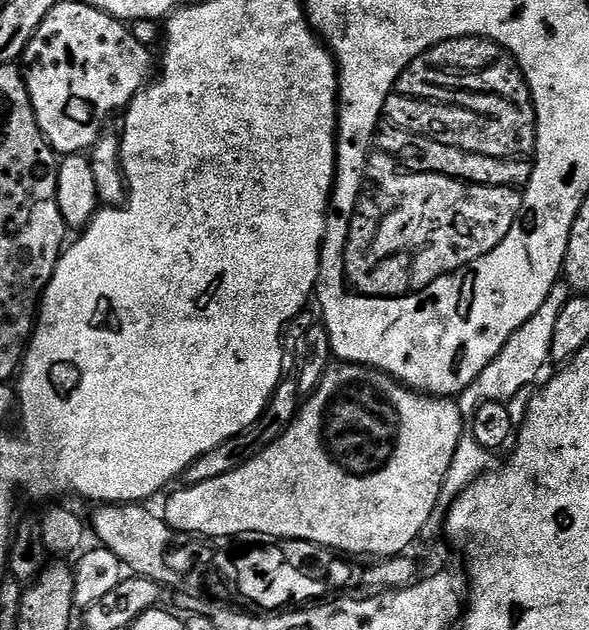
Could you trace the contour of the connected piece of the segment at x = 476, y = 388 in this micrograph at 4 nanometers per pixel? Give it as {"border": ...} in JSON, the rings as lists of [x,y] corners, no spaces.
{"border":[[[566,284],[555,285],[553,291],[549,291],[549,299],[545,299],[545,303],[541,303],[537,315],[533,315],[533,319],[529,319],[529,323],[521,323],[521,327],[517,327],[517,331],[513,331],[513,335],[509,335],[509,343],[505,343],[505,347],[501,347],[497,359],[493,359],[493,363],[489,363],[489,367],[485,367],[485,371],[481,371],[481,375],[477,375],[477,379],[473,379],[473,383],[469,383],[466,391],[459,394],[457,404],[459,410],[463,412],[464,418],[472,417],[477,411],[477,407],[481,407],[481,403],[510,402],[510,397],[517,396],[526,385],[531,385],[538,379],[539,372],[551,361],[553,330],[557,319],[561,319],[561,311],[565,307],[568,296],[569,289]]]}

